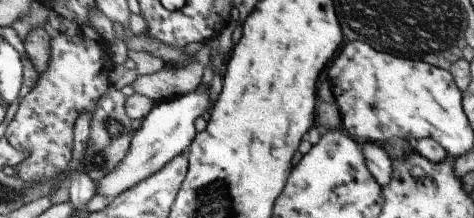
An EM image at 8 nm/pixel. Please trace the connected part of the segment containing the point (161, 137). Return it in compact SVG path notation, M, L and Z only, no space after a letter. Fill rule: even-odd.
M199 85L190 93L184 94L156 105L142 118L142 122L133 133L127 154L116 164L115 168L93 182L95 195L107 198L109 201L117 194L129 190L137 182L145 180L157 170L161 170L169 160L175 156L185 154L186 148L191 144L196 130L194 122L203 112L209 111L212 103L208 100L207 89Z

